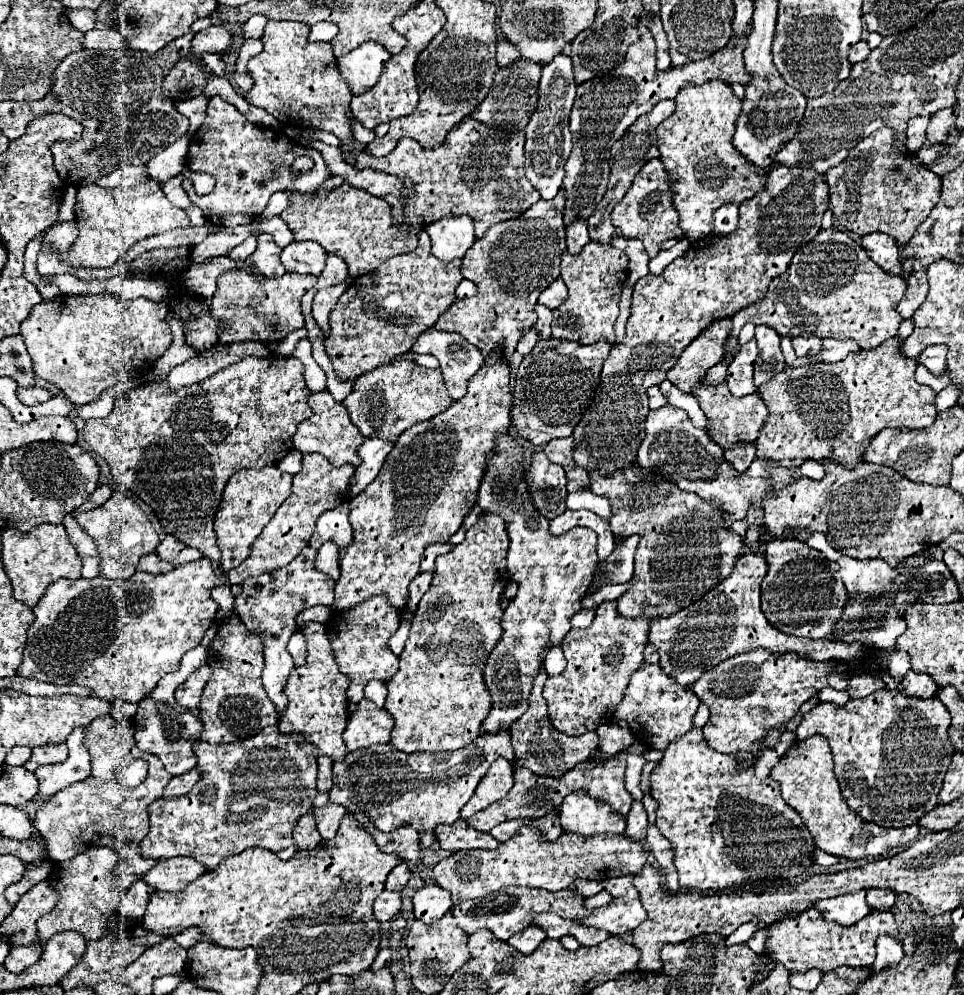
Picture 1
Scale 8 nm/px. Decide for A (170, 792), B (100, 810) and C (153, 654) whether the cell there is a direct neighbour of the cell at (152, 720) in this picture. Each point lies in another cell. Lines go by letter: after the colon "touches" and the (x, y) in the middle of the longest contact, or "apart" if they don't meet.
A: touches (184, 772)
B: touches (148, 752)
C: touches (167, 673)

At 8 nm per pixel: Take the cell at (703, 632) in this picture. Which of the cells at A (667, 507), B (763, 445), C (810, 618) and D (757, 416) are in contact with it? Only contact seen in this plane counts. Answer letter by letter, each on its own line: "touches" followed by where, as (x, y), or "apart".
A: touches (676, 610)
B: apart
C: touches (765, 615)
D: apart

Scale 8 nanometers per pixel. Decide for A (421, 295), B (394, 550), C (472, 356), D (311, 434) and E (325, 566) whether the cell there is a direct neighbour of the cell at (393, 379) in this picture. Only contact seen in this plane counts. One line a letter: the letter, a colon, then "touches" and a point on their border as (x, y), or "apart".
A: touches (373, 369)
B: touches (424, 420)
C: touches (445, 383)
D: touches (352, 422)
E: apart

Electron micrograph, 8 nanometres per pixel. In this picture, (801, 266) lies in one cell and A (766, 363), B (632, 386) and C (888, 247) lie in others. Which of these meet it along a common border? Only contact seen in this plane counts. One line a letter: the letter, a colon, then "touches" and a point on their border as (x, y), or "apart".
A: touches (771, 328)
B: touches (776, 277)
C: touches (877, 263)

